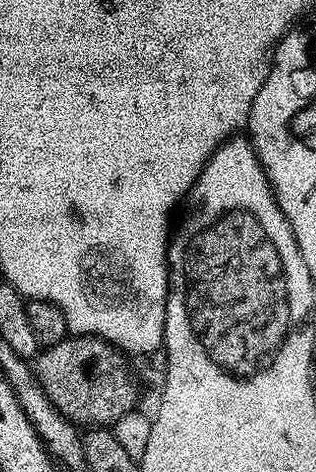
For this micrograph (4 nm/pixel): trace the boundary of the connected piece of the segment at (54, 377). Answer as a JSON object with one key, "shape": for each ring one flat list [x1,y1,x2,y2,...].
{"shape":[[73,335,68,339,44,346,38,352,31,368,37,382,43,387,47,399,67,420,78,427,113,427,123,415,134,412,133,404,137,401,137,385,129,374,126,354,122,350,106,343,101,337]]}

